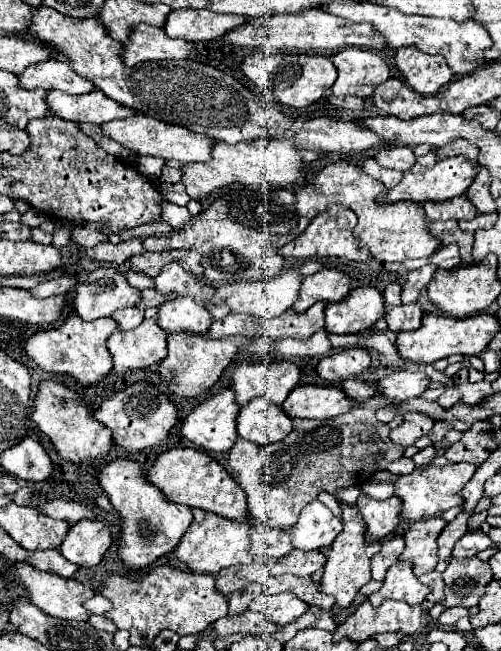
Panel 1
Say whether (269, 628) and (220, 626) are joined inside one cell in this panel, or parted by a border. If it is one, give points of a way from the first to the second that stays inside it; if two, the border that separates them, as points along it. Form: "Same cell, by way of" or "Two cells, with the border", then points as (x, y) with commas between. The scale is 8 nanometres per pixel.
Same cell, by way of (251, 628)

